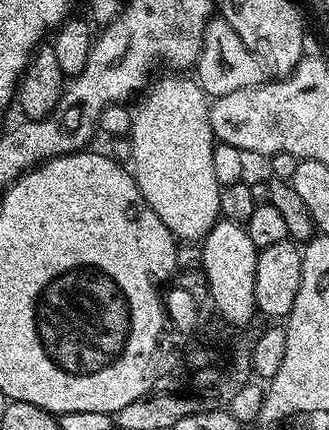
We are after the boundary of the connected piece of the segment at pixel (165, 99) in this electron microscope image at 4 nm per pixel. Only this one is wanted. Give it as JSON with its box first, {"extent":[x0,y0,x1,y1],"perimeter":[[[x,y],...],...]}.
{"extent":[131,75,223,243],"perimeter":[[[185,75],[173,76],[177,77],[161,77],[154,85],[152,82],[140,98],[141,106],[136,106],[131,130],[134,147],[131,172],[137,180],[143,199],[147,199],[151,211],[155,211],[159,219],[163,219],[165,226],[173,232],[174,238],[181,243],[200,243],[221,217],[223,187],[215,179],[215,166],[211,163],[215,144],[213,128],[209,122],[211,101],[196,80],[189,78],[188,81],[185,78],[188,76]]]}

